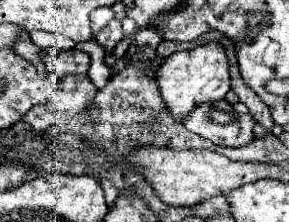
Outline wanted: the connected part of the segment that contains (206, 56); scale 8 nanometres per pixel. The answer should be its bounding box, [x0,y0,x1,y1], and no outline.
[156,44,230,118]

